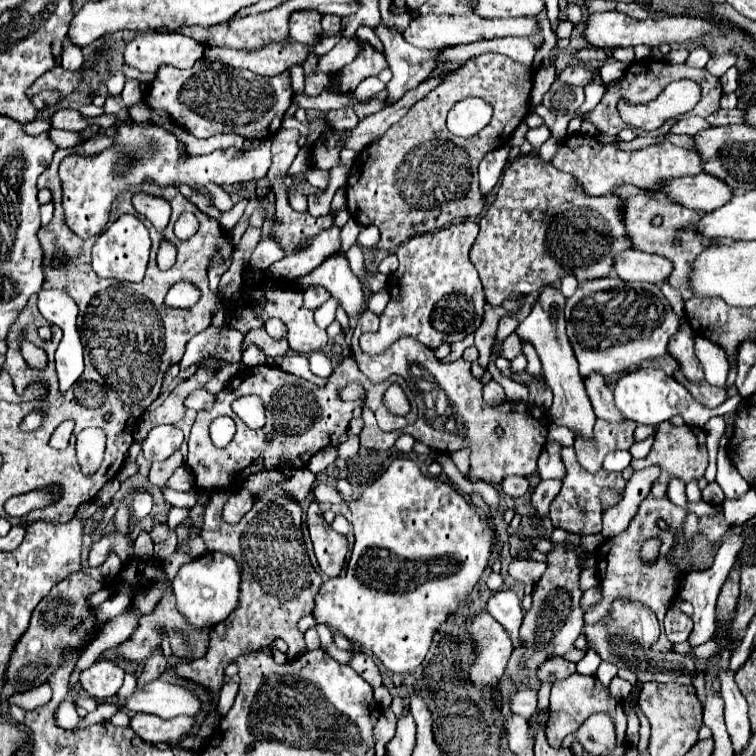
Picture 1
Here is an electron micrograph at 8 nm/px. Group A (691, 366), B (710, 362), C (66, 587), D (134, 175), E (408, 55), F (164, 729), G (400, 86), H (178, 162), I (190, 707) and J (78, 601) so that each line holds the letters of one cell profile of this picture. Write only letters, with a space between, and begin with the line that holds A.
A
B
C J
D H
E G
F
I

